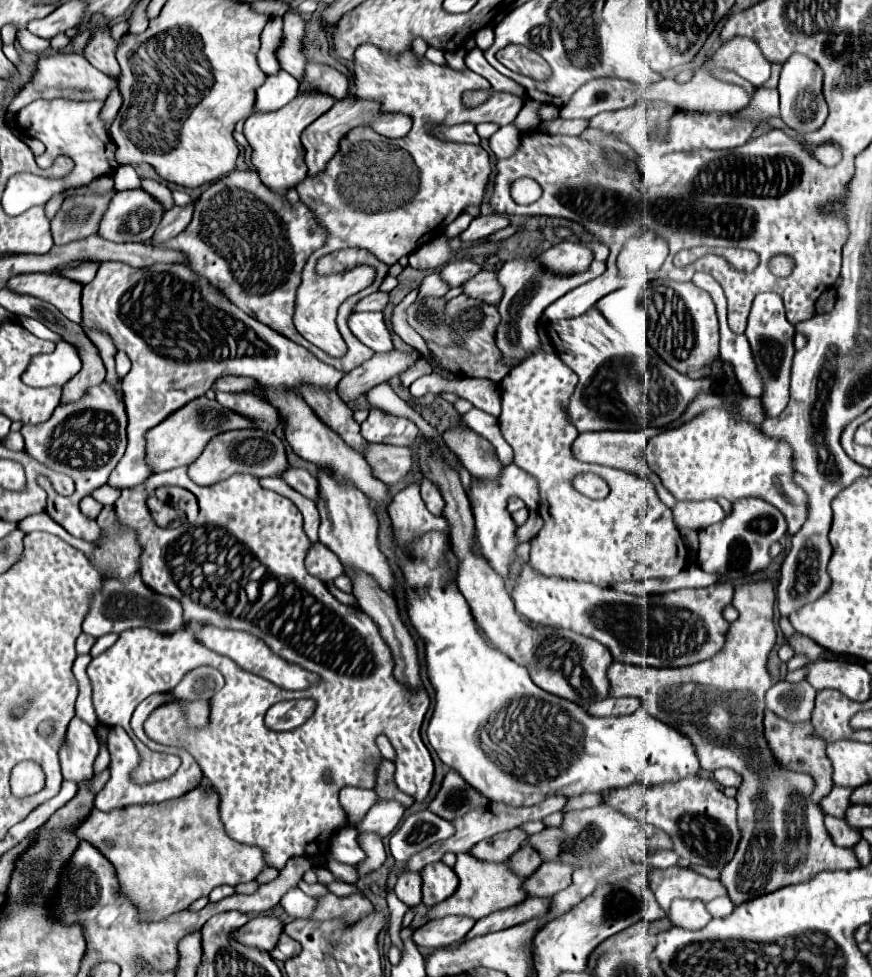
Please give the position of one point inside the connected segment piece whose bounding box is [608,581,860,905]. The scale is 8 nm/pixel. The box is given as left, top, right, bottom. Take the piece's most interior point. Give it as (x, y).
(718, 704)

